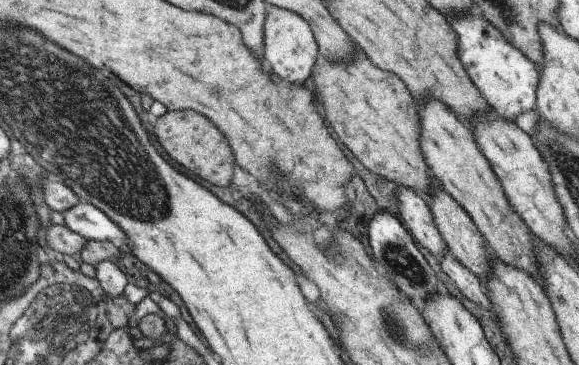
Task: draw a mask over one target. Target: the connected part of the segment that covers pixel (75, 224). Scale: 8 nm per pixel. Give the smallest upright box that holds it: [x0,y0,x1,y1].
[62,200,130,247]

